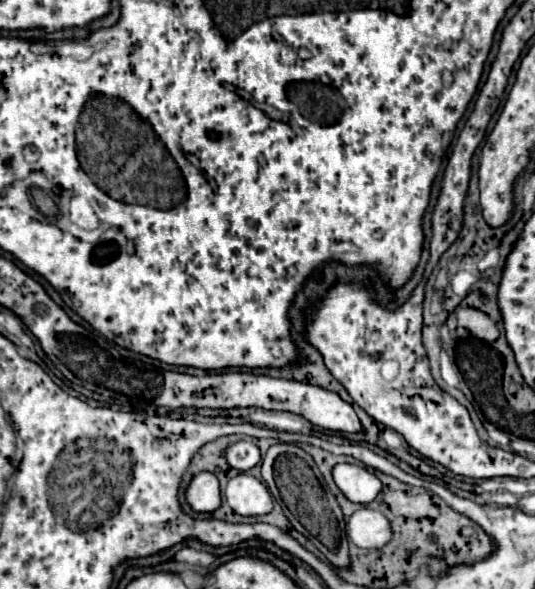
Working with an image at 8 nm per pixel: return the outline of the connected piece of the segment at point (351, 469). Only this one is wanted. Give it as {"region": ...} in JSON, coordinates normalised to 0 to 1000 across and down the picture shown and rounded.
{"region":[[[630,788],[622,791],[622,815],[656,852],[690,856],[712,835],[712,815],[682,791]]]}

